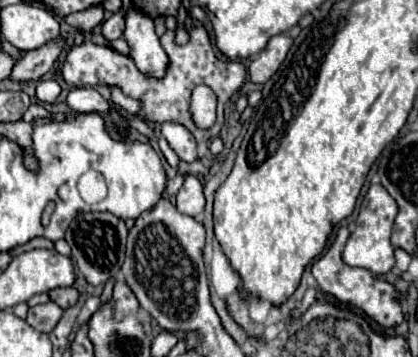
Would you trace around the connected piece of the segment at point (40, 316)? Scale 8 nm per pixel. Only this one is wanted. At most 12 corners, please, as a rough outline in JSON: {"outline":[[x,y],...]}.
{"outline":[[53,301],[29,307],[27,323],[51,333],[63,309]]}

